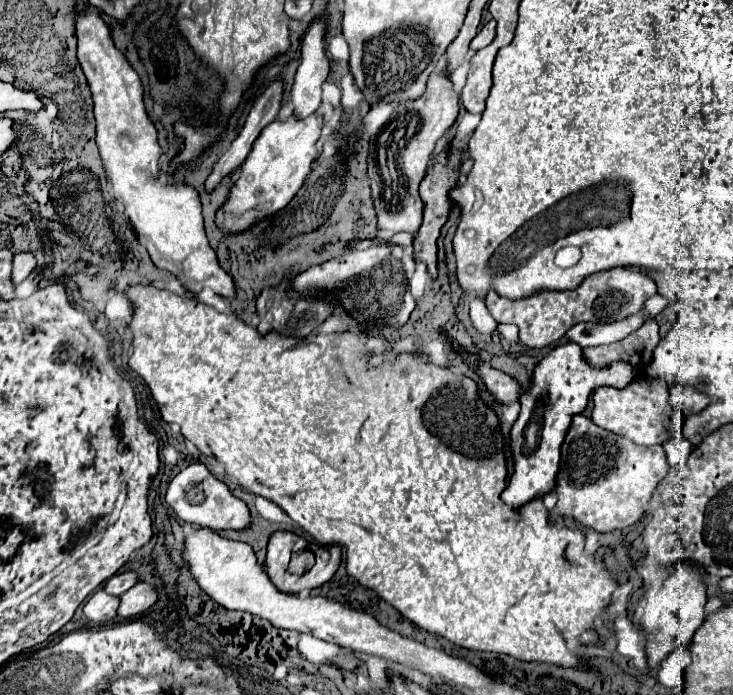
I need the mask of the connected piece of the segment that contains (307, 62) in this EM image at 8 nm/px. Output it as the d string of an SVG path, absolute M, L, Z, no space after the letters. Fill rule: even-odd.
M328 16L312 22L302 38L302 64L298 66L292 84L292 104L298 118L314 114L322 102L322 84L330 74L330 60L324 42L326 30Z

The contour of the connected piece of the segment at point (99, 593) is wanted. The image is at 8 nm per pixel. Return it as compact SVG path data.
M102 588L96 590L88 602L84 604L84 616L96 624L104 624L116 618L118 614L118 604L120 598L118 596L108 596Z

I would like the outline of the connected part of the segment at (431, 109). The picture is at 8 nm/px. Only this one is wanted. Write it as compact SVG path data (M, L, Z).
M440 62L440 68L436 68L436 72L428 80L424 96L420 96L420 100L408 100L400 104L390 116L390 120L370 138L368 176L380 230L412 234L418 232L424 210L418 186L432 160L432 152L438 138L454 124L458 110L458 92L454 90L454 82L446 72L446 64Z

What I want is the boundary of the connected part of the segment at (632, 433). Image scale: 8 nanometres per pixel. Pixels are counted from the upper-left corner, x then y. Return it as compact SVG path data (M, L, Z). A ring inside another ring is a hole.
M636 378L632 380L626 388L616 390L616 388L598 388L592 394L592 422L598 424L604 430L610 430L614 434L626 436L636 444L642 446L654 446L654 444L664 444L668 438L676 434L680 428L682 416L678 410L674 410L668 404L668 386L660 378Z

